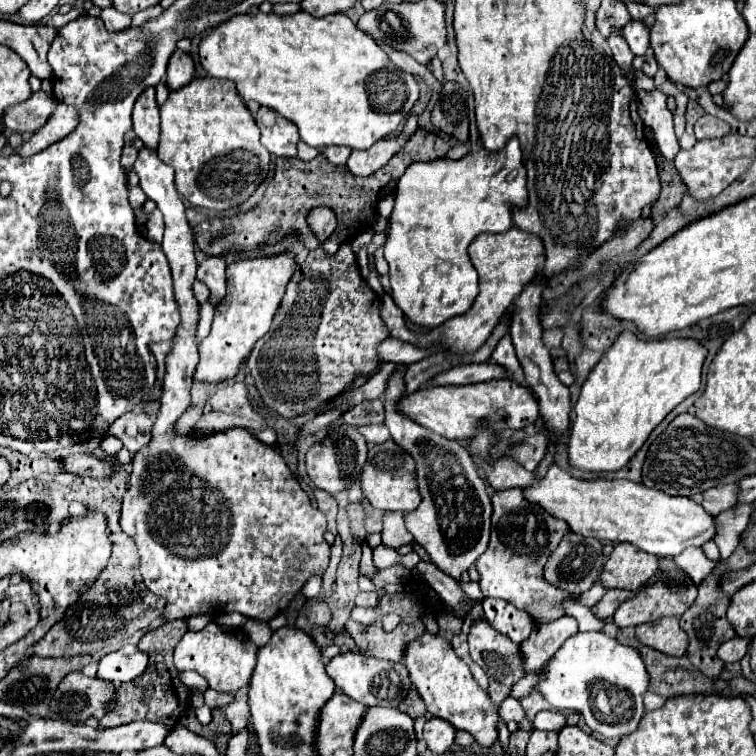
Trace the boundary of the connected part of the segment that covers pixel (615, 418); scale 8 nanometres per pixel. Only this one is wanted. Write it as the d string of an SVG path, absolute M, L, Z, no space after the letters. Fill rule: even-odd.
M622 331L616 343L602 355L598 365L586 377L580 397L574 405L574 419L568 439L570 465L580 471L608 473L626 467L646 443L656 425L688 395L700 389L700 371L706 359L704 347L696 347L692 339L638 339L630 331Z

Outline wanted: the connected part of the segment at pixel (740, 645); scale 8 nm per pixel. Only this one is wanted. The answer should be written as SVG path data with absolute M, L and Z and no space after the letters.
M734 637L730 641L726 641L720 649L718 649L718 655L724 663L734 663L734 661L740 661L746 651L748 651L748 639L740 639L740 637Z

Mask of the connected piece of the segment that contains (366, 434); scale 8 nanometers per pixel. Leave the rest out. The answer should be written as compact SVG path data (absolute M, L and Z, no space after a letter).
M364 425L364 427L356 427L356 431L368 441L368 443L384 443L386 439L390 439L388 429L384 425Z

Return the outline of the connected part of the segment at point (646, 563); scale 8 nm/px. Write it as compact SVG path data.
M618 543L610 553L600 573L600 583L606 589L642 589L658 571L658 557L632 547L630 543Z

